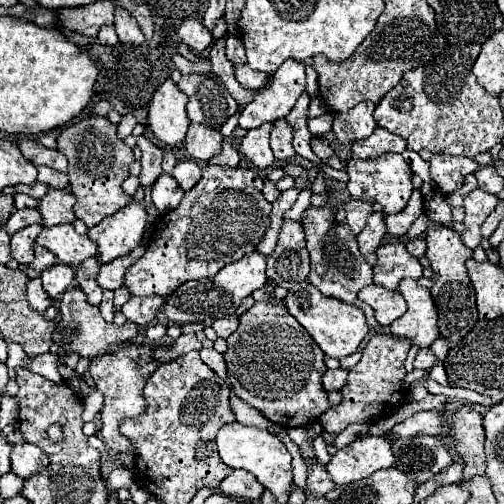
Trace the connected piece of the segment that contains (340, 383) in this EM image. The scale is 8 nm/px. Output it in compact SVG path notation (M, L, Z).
M334 369L334 371L326 371L322 375L322 385L324 385L324 391L340 391L344 385L346 385L346 379L348 379L348 371L344 369Z

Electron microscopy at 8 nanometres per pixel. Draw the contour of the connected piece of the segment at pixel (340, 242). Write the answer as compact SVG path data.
M328 205L324 209L308 207L302 215L302 225L304 225L304 231L306 231L306 247L310 251L310 261L312 261L308 281L314 287L318 287L318 291L322 291L326 297L334 297L334 299L340 299L344 303L352 303L356 307L362 307L362 311L366 313L368 327L372 331L376 331L380 325L374 317L374 309L356 299L356 293L362 287L372 283L372 267L360 255L356 235L350 231L348 225L338 225L334 221L334 215L332 215Z

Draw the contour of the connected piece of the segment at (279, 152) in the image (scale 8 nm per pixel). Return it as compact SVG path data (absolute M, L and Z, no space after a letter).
M286 119L276 121L272 135L270 135L270 147L276 155L276 159L292 159L296 155L296 151L292 147L292 139L294 139L292 125Z

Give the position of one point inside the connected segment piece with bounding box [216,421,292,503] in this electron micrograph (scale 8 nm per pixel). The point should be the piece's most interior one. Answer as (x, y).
(263, 454)

